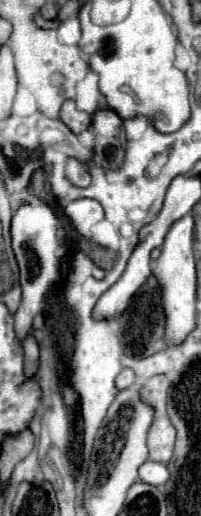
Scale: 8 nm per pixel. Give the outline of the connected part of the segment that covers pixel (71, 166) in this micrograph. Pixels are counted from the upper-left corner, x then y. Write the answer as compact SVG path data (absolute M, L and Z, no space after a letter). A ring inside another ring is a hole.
M69 158L67 162L67 178L71 180L71 184L85 188L91 184L91 174L87 170L85 164L81 164L77 158Z

